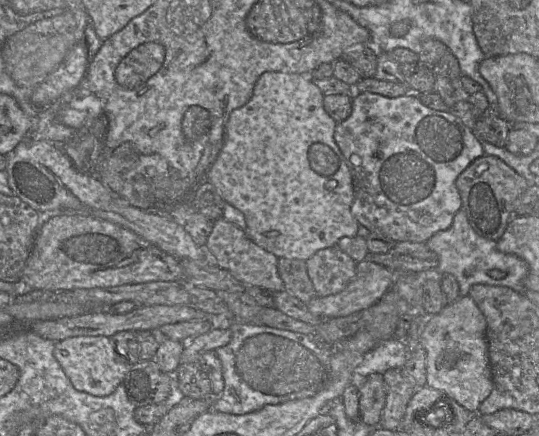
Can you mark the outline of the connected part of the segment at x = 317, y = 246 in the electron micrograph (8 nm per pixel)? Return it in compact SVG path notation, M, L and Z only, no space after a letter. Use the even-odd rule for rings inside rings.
M263 73L250 100L230 113L224 144L206 175L223 200L243 213L248 237L277 258L306 261L318 250L335 246L342 237L357 236L359 223L351 213L352 175L334 140L337 122L324 109L323 97L308 75ZM329 180L337 181L335 188L326 188Z

